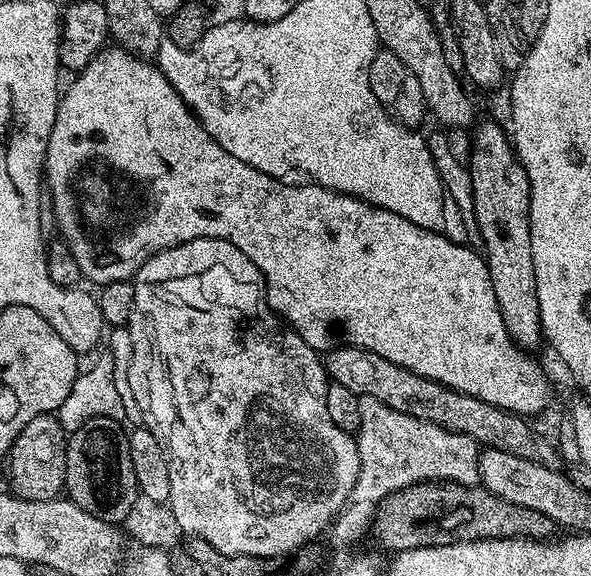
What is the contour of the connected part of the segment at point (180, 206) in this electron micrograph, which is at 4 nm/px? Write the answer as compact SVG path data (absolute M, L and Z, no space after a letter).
M117 45L107 46L105 49L99 51L98 56L86 66L83 71L77 72L73 76L74 79L70 83L70 88L61 92L58 100L58 108L56 109L56 119L52 125L52 133L48 137L48 149L46 150L46 165L44 168L44 187L48 192L48 203L54 206L54 219L58 222L58 231L61 238L64 240L67 247L76 257L76 265L80 265L82 270L83 280L98 283L97 285L105 285L108 283L125 283L133 280L134 274L140 269L140 265L144 265L144 261L151 259L156 253L166 251L170 247L175 247L181 243L187 243L193 239L226 239L232 245L236 245L236 249L240 249L240 253L244 253L244 257L248 257L248 261L252 261L252 265L256 265L256 269L260 269L264 280L264 286L266 288L266 304L269 305L270 310L275 315L281 317L289 326L296 332L296 334L302 338L308 344L313 347L315 351L319 353L325 353L330 350L331 347L363 347L368 349L372 353L380 353L380 357L388 357L388 361L392 361L396 365L400 365L404 369L408 369L412 373L416 373L420 377L425 379L434 379L438 383L442 384L443 387L450 387L453 391L459 391L465 395L471 395L476 397L480 401L484 401L488 405L496 405L500 409L505 411L513 411L514 414L523 417L531 417L530 415L538 415L546 406L550 403L550 379L542 372L542 367L534 359L529 359L527 352L523 348L519 347L515 343L514 338L508 333L508 329L504 325L504 317L500 317L500 305L496 305L496 293L492 290L492 277L488 273L488 265L486 264L485 258L477 250L476 252L470 248L470 245L466 243L454 243L452 240L446 238L445 235L439 233L437 230L428 227L417 227L412 225L412 221L408 221L404 217L400 217L396 213L392 213L388 209L380 209L379 207L373 207L371 203L366 203L363 199L358 199L355 195L342 195L339 191L329 191L326 187L320 187L317 185L309 185L310 187L285 187L282 184L281 178L265 175L262 171L252 169L252 165L248 165L244 161L240 161L236 157L232 157L232 153L225 151L218 142L211 137L208 132L202 127L202 123L199 121L197 115L190 110L189 105L182 102L180 93L176 93L176 89L168 81L168 77L162 72L162 68L155 65L153 62L147 61L145 58L131 55L129 51L122 50Z

